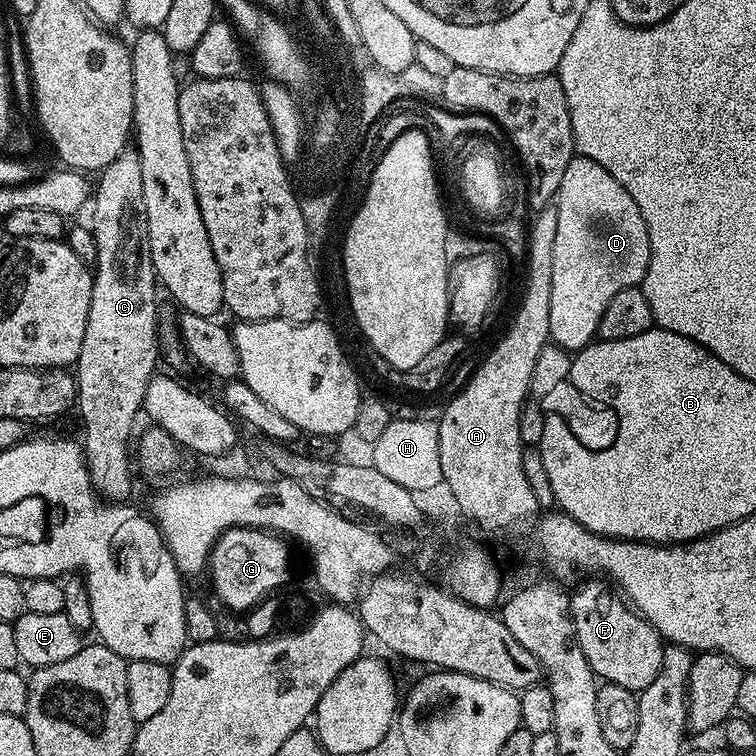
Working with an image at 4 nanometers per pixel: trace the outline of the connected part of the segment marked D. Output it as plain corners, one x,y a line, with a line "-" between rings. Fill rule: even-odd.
576,154
562,174
562,186
556,192
554,207
558,214
558,230
554,233
554,262
550,270
550,330
551,343
575,354
597,339
602,314
610,306
610,298
618,290
635,288
648,269
650,238
638,202
598,162

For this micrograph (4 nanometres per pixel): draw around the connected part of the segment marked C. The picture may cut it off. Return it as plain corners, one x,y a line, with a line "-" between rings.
129,146
114,158
99,173
98,179
94,184
94,199
91,201
92,221
90,227
93,232
94,240
97,242
97,262
94,267
92,277
92,297
90,298
90,310
86,318
86,330
82,338
82,350
78,354
74,365
74,375
76,378
76,399
78,401
78,412
84,419
84,440
82,439
82,451
88,465
88,473
92,479
92,487
96,489
98,496
109,503
125,503
131,499
132,492
132,472
128,469
128,454
130,458
130,448
128,452
128,439
132,436
132,427
136,424
136,415
141,415
144,406
144,395
148,389
148,384
152,381
156,368
156,356
158,360
158,319
156,320
156,292
158,293
158,281
156,272
152,269
152,259
148,249
148,231
146,230
146,214
144,213
144,203
142,202
142,162
138,158
135,147

